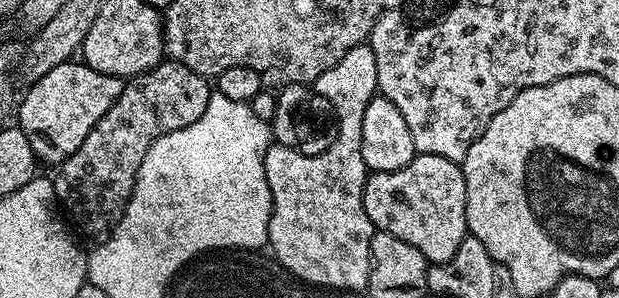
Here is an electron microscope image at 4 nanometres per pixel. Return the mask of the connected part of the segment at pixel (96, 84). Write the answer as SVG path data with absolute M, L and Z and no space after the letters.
M71 59L52 67L48 75L37 78L18 105L17 128L28 135L32 151L39 162L47 161L53 167L61 166L88 139L88 131L120 99L124 81L121 77L92 71L81 60Z

